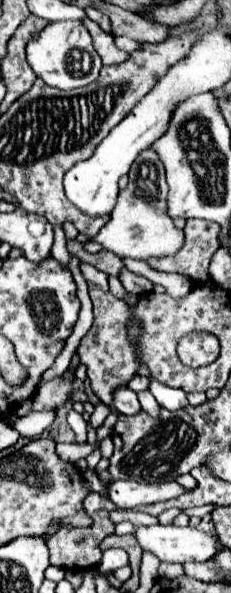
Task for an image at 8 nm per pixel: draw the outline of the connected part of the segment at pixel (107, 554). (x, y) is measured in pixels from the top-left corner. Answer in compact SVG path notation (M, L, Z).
M111 548L103 552L103 559L99 563L99 570L103 573L111 573L118 568L128 565L128 563L129 557L124 549Z

